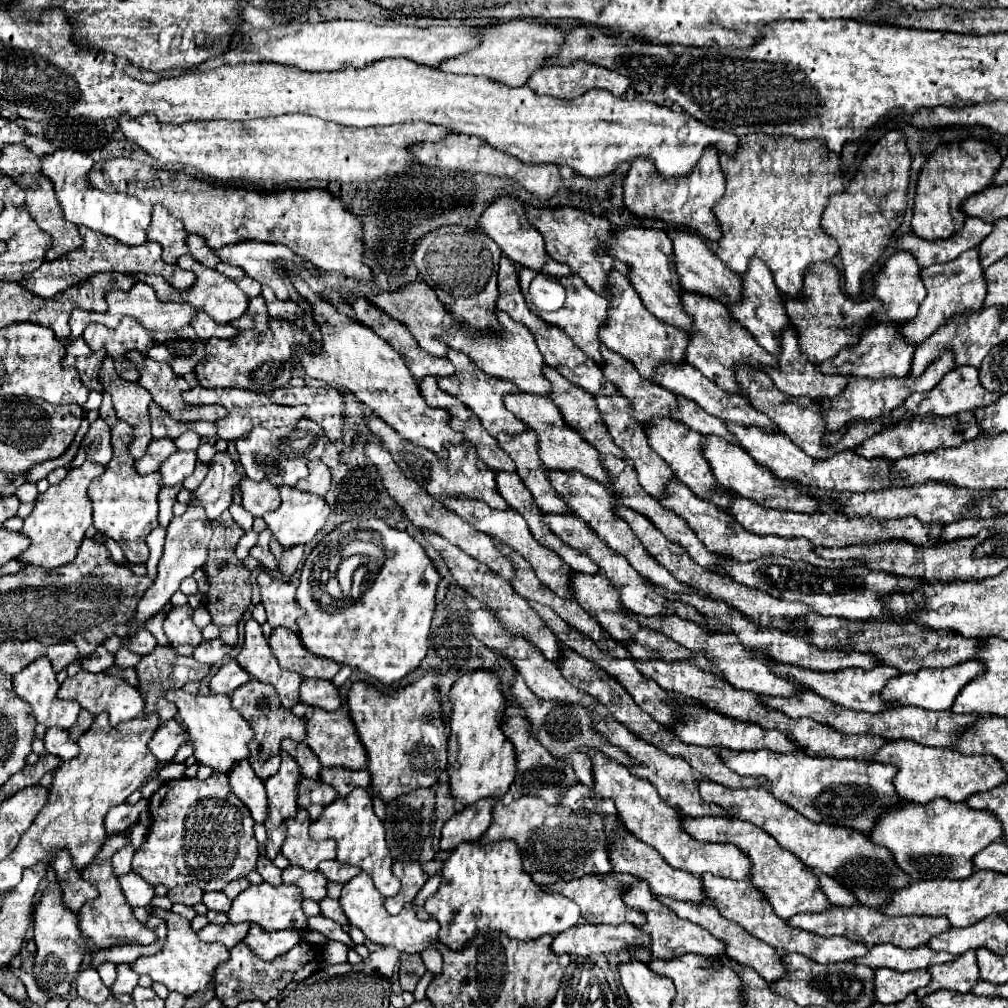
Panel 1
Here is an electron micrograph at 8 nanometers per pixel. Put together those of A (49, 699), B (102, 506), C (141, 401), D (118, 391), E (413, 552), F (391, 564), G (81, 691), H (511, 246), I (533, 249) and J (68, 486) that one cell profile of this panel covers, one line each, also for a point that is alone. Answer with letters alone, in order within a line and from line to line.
A
B
C D
E F
G
H I
J

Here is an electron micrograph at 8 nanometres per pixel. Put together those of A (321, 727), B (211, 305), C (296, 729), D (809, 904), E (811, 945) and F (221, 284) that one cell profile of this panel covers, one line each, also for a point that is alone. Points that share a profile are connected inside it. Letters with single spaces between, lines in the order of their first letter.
A
B F
C
D
E

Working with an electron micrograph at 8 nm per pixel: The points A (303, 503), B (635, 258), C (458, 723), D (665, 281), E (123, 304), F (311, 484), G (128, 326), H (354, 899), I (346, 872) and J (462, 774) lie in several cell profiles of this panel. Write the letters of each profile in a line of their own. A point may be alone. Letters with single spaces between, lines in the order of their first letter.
A
B D
C J
E
F
G
H
I

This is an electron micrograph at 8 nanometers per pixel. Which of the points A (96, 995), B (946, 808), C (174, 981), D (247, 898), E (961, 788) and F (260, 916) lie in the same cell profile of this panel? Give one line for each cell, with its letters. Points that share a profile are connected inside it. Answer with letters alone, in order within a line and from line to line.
A
B
C
D F
E

